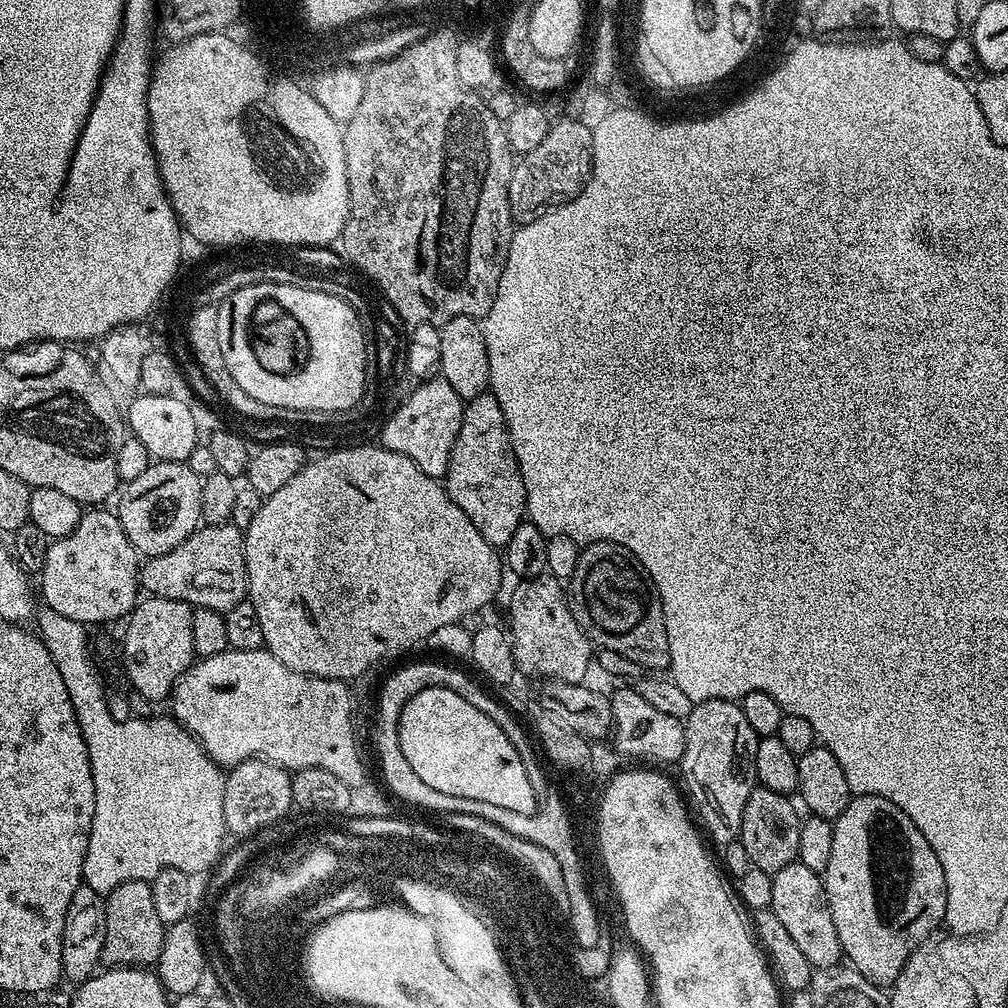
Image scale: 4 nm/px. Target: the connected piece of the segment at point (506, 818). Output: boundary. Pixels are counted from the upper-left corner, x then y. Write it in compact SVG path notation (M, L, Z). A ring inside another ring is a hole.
M420 660L417 664L404 664L397 672L390 673L380 688L380 701L376 704L376 729L372 732L372 744L376 747L376 760L380 763L379 779L383 783L392 784L396 793L405 796L405 799L422 800L423 804L432 805L432 808L460 809L460 811L476 812L476 815L488 816L497 824L504 825L510 834L525 839L526 842L536 843L548 850L561 866L566 888L580 888L580 869L577 868L576 854L572 851L572 841L569 840L567 824L564 821L564 813L568 808L563 804L545 801L537 807L535 812L517 814L515 810L505 810L503 806L490 806L490 802L460 800L454 794L442 794L442 790L434 790L430 786L426 786L422 782L422 778L418 778L418 774L414 774L414 770L410 770L410 762L406 762L406 754L402 754L400 745L400 719L406 702L410 702L410 698L414 698L414 694L427 688L445 688L454 690L454 694L462 694L462 698L466 698L466 702L470 702L470 706L478 706L478 710L482 710L482 714L486 714L486 718L490 718L496 724L504 724L502 734L512 732L512 736L520 736L520 732L525 728L520 720L512 724L512 721L517 717L514 716L508 720L508 716L504 716L504 712L500 712L500 708L496 708L500 700L495 695L491 696L486 689L479 688L462 669L451 668L448 665L451 663L436 660Z

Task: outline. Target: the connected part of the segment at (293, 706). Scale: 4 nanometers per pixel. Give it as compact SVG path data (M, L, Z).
M259 648L258 650L229 650L222 654L197 659L193 663L192 667L181 676L180 683L172 690L170 697L172 709L170 709L170 712L175 719L183 724L187 732L204 747L210 759L225 770L238 766L247 760L263 758L289 770L297 768L330 770L330 774L342 778L342 782L346 782L349 788L356 790L359 789L359 784L364 780L364 760L360 757L359 750L356 749L356 736L352 733L352 696L348 693L348 688L349 685L343 680L323 680L317 676L298 674L294 670L290 670L290 666L278 662L278 658L274 658L274 654L270 654L264 648Z

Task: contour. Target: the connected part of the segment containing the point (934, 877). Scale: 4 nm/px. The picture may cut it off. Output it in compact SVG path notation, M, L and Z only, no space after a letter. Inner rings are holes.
M853 796L852 801L846 806L846 810L842 810L840 817L834 821L832 829L834 830L834 854L830 854L830 866L826 866L826 870L822 873L822 879L830 906L830 914L834 918L834 926L838 930L840 951L846 957L847 963L862 973L870 983L891 986L896 983L898 974L906 966L912 951L929 939L935 933L932 931L936 927L941 927L944 924L946 874L942 874L942 862L938 862L938 854L934 854L934 850L930 850L930 842L926 842L922 830L918 830L918 826L914 826L914 822L910 822L908 815L898 806L894 806L894 802L881 796Z

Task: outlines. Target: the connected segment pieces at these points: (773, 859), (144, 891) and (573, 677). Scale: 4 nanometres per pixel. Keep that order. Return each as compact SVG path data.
M757 786L753 788L750 798L746 798L746 810L742 810L738 842L746 846L746 854L750 854L753 866L769 874L793 863L798 854L798 834L802 816L796 813L796 808L790 801L788 796Z
M131 880L130 882L122 882L118 887L107 893L106 906L105 906L105 926L104 926L104 950L103 950L103 963L108 966L152 966L155 965L156 960L162 954L162 942L164 941L164 933L166 926L158 918L158 910L154 910L154 894L152 893L152 885L146 880Z
M551 574L533 576L519 581L508 600L507 631L517 669L528 676L544 676L548 682L578 684L585 679L588 667L594 664L594 645L580 629L568 607L566 588Z

